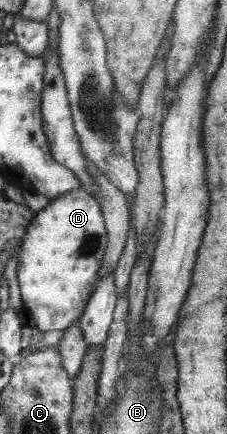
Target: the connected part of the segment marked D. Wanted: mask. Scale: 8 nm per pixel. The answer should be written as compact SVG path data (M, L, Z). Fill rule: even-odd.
M84 188L74 189L53 198L45 207L34 212L16 257L19 292L23 309L32 327L44 333L48 330L64 330L78 322L91 298L90 292L94 290L96 272L100 268L100 262L103 262L106 250L107 228L106 224L102 224L100 206L92 194L84 192Z

